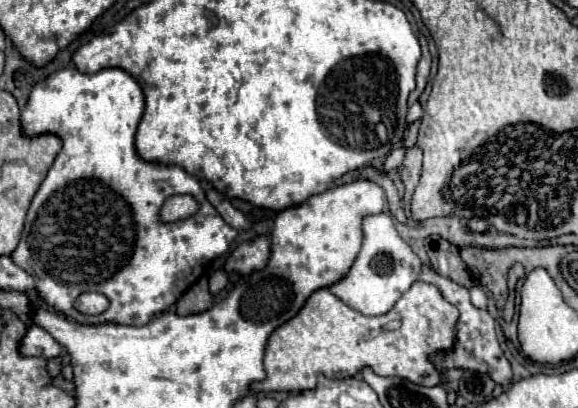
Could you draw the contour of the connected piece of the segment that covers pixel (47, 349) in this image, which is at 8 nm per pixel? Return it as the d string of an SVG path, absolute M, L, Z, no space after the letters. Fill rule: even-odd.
M31 326L21 342L21 354L23 356L41 356L45 360L53 360L53 358L63 356L63 348L41 326Z

